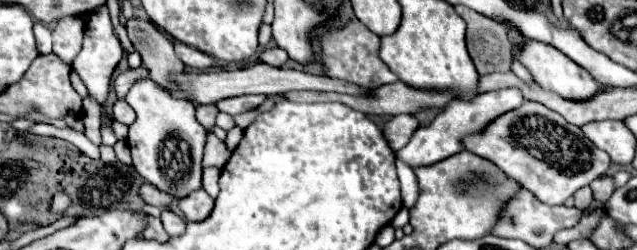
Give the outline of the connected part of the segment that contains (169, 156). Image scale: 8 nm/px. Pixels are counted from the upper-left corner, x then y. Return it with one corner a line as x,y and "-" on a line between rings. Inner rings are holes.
147,77
137,79
133,83
125,101
137,113
137,121
129,127
127,145
131,149
133,165
141,173
141,177
153,183
155,187
159,187
161,191
169,191
175,197
189,195
189,191
201,187
201,157
203,157
207,131
197,121
193,103
175,97
169,89
161,87
159,83
-
169,135
177,135
177,137
169,137

